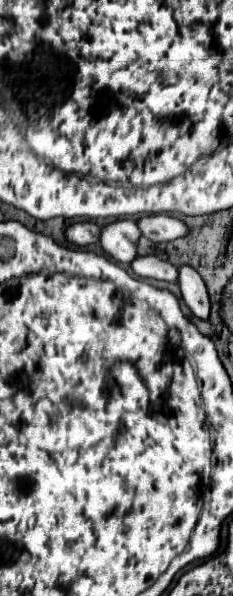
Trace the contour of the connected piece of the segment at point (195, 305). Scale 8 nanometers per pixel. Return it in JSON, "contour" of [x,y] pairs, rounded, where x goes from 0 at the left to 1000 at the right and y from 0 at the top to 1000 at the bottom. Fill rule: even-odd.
{"contour":[[[768,446],[768,483],[820,523],[863,537],[897,537],[906,507],[897,507],[880,473],[820,446]]]}

